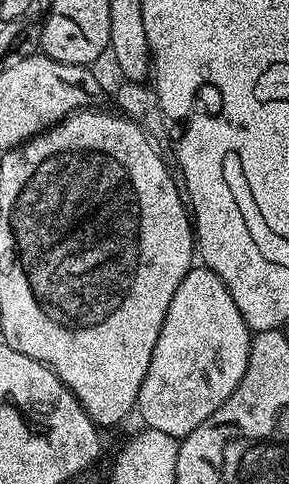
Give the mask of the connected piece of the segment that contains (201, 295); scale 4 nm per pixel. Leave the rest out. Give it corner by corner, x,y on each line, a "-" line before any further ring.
192,267
177,283
177,291
173,291
165,323
161,323
161,335
157,335
157,347
153,347
153,359
149,359
149,371
141,379
137,417
139,413
142,424
178,439
189,435
193,427
201,427
237,391
249,363
252,336
241,311
237,311
237,303
233,303
233,295
229,295
229,287
212,269

